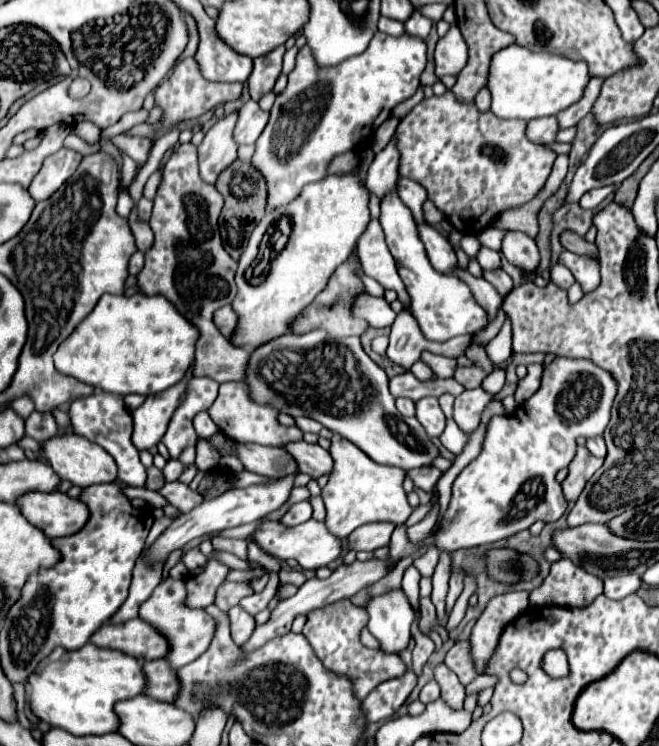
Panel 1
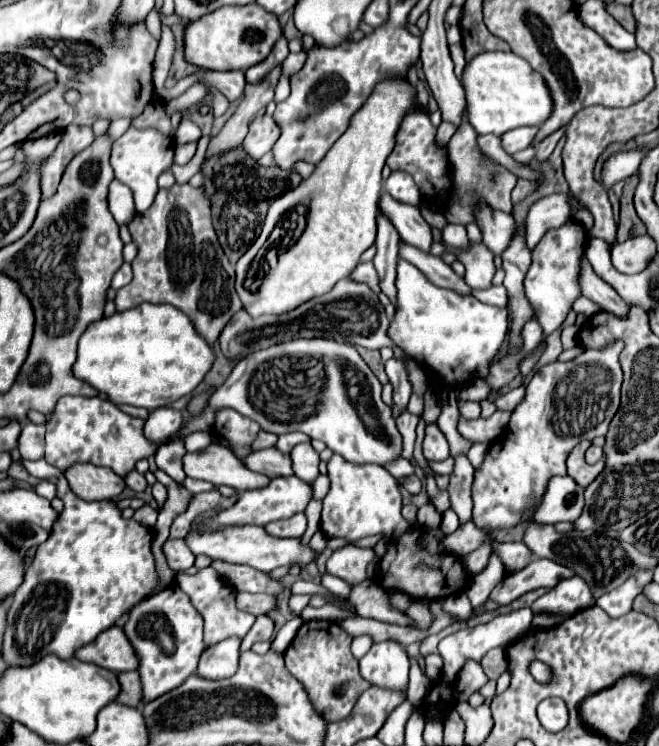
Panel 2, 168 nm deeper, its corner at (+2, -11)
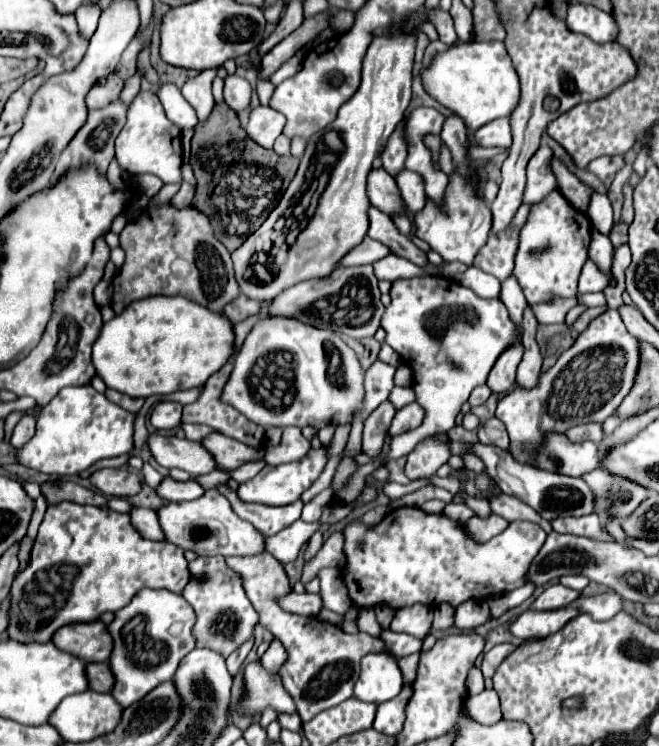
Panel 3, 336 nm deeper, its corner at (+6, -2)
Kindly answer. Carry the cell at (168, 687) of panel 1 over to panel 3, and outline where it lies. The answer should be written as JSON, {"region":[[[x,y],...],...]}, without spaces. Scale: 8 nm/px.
{"region":[[[108,662],[88,664],[86,674],[88,674],[88,680],[90,680],[90,690],[94,690],[94,692],[112,692],[114,678],[112,678],[112,670],[110,670]]]}

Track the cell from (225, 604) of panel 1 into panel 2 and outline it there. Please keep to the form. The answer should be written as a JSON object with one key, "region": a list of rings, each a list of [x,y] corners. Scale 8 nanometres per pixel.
{"region":[[[238,593],[240,609],[252,615],[268,615],[270,611],[278,609],[278,601],[272,595],[252,595],[252,593]]]}

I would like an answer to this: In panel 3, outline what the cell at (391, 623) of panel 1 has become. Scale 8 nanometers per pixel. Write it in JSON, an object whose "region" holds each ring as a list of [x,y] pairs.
{"region":[[[390,652],[366,654],[360,662],[360,678],[354,686],[354,696],[364,702],[386,702],[402,690],[402,670],[398,658]]]}

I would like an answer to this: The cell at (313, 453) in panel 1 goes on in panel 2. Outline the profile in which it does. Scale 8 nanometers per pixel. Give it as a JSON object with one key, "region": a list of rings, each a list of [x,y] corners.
{"region":[[[276,447],[270,449],[262,449],[262,451],[252,451],[250,455],[246,455],[242,459],[242,463],[256,473],[262,473],[266,477],[284,477],[284,475],[292,475],[292,467],[290,467],[290,455],[280,453]]]}

